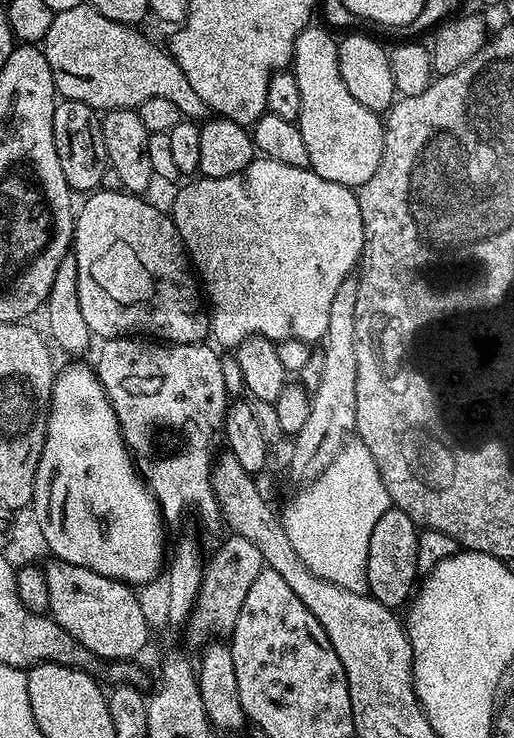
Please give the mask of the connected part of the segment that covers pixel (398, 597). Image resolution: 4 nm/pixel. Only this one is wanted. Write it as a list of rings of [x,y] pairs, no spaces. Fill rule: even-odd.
[[[389,506],[386,514],[382,514],[382,518],[378,518],[378,523],[374,525],[368,551],[368,592],[382,602],[382,606],[400,610],[411,601],[418,584],[419,537],[418,525],[395,506]]]

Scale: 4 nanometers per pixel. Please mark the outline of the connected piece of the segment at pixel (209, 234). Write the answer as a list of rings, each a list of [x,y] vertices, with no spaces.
[[[257,158],[252,160],[238,174],[230,174],[226,178],[196,178],[188,184],[176,196],[176,201],[170,207],[170,215],[172,221],[176,223],[176,229],[180,235],[180,240],[184,243],[184,251],[187,252],[189,261],[198,277],[199,283],[202,285],[203,291],[206,293],[206,300],[212,303],[210,307],[210,336],[217,345],[222,345],[225,349],[235,349],[237,344],[241,344],[248,336],[264,336],[273,342],[281,340],[307,340],[309,342],[323,341],[326,334],[326,326],[330,326],[330,306],[334,303],[334,294],[338,294],[338,286],[342,286],[342,282],[346,282],[348,276],[353,275],[357,271],[360,258],[364,255],[364,223],[362,222],[362,210],[358,206],[358,198],[353,189],[342,186],[338,182],[326,182],[326,178],[318,178],[318,174],[314,174],[311,168],[299,168],[298,166],[286,166],[282,162],[274,162],[273,160],[265,160]]]

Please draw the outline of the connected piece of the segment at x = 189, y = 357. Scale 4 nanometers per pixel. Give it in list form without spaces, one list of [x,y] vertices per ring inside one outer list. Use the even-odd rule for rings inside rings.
[[[131,335],[117,336],[114,340],[104,340],[101,345],[100,357],[97,358],[96,364],[94,363],[94,371],[99,376],[100,385],[106,390],[106,394],[114,406],[114,414],[120,423],[124,440],[128,443],[128,450],[134,457],[136,470],[143,476],[144,483],[152,489],[152,495],[156,497],[156,503],[160,505],[160,515],[164,517],[165,521],[172,522],[172,520],[182,519],[187,508],[193,508],[204,520],[217,519],[220,516],[220,503],[216,500],[216,495],[212,489],[212,466],[214,463],[212,443],[216,440],[216,434],[218,438],[218,429],[224,423],[224,416],[228,413],[230,403],[227,381],[223,377],[222,366],[220,365],[221,353],[208,342],[169,344],[167,342],[153,342],[148,338],[133,338]]]

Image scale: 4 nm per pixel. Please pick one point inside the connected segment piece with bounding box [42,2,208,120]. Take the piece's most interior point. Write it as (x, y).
(106, 64)

